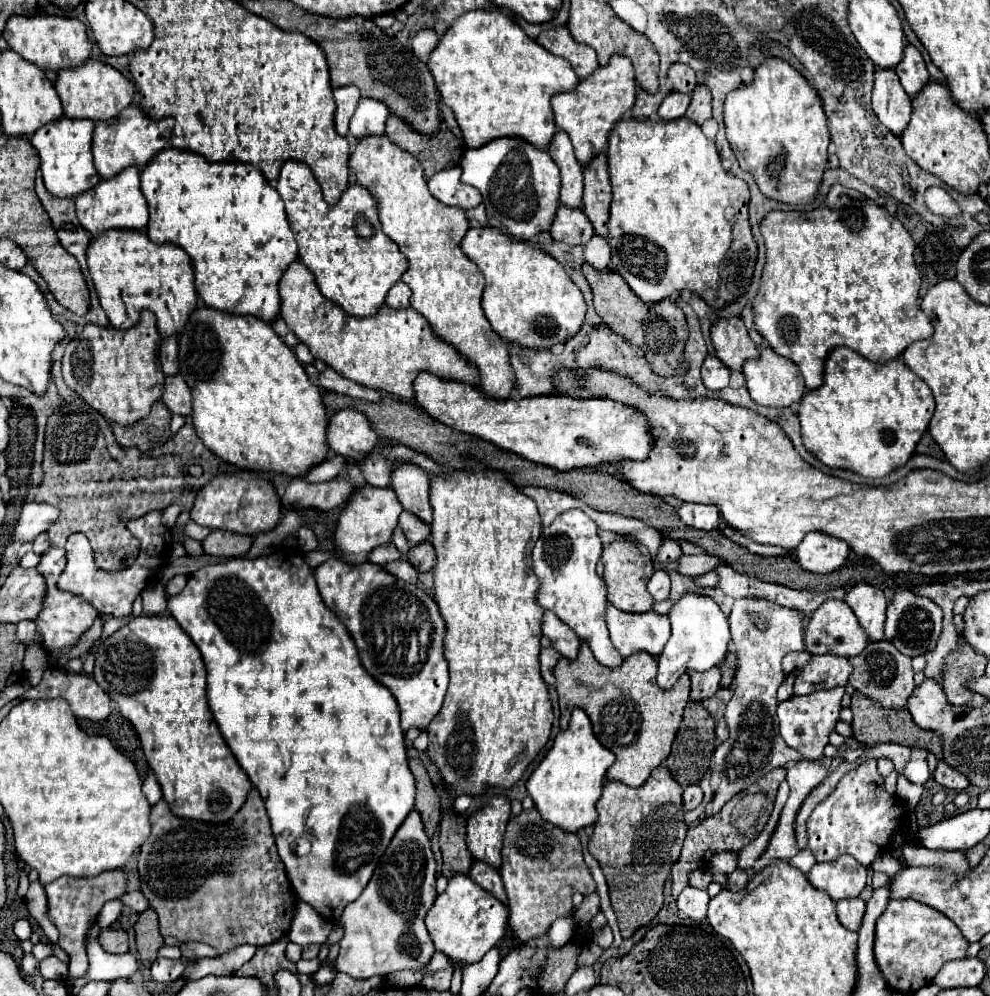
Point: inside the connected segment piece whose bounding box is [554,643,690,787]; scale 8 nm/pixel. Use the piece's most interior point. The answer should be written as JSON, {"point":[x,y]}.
{"point":[631,716]}

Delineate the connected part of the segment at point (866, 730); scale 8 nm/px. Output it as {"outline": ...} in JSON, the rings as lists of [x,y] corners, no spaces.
{"outline":[[[854,691],[850,709],[854,713],[852,733],[854,733],[856,741],[860,741],[864,745],[874,745],[878,741],[894,741],[894,743],[904,743],[910,747],[922,747],[922,749],[934,753],[938,759],[942,757],[940,755],[940,735],[936,735],[936,731],[924,731],[922,727],[916,727],[916,723],[912,723],[912,715],[908,715],[906,707],[900,711],[884,709],[884,707],[880,707],[880,703],[872,703],[872,699]]]}

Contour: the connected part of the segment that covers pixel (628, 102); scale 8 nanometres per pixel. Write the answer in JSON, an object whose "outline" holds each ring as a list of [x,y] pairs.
{"outline":[[[612,55],[608,65],[600,65],[588,79],[578,81],[578,87],[566,93],[558,93],[552,97],[552,111],[556,117],[556,127],[566,131],[572,139],[576,159],[584,165],[588,159],[606,149],[606,139],[610,129],[618,119],[622,119],[634,105],[636,97],[636,81],[634,69],[628,57]]]}

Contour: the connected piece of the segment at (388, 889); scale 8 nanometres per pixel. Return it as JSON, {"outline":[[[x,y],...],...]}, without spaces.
{"outline":[[[410,811],[392,837],[370,883],[340,917],[344,937],[340,939],[340,953],[334,963],[336,971],[348,973],[354,979],[368,979],[372,975],[424,967],[434,953],[432,939],[424,925],[426,911],[436,899],[434,883],[436,863],[430,839],[424,831],[420,813]]]}

